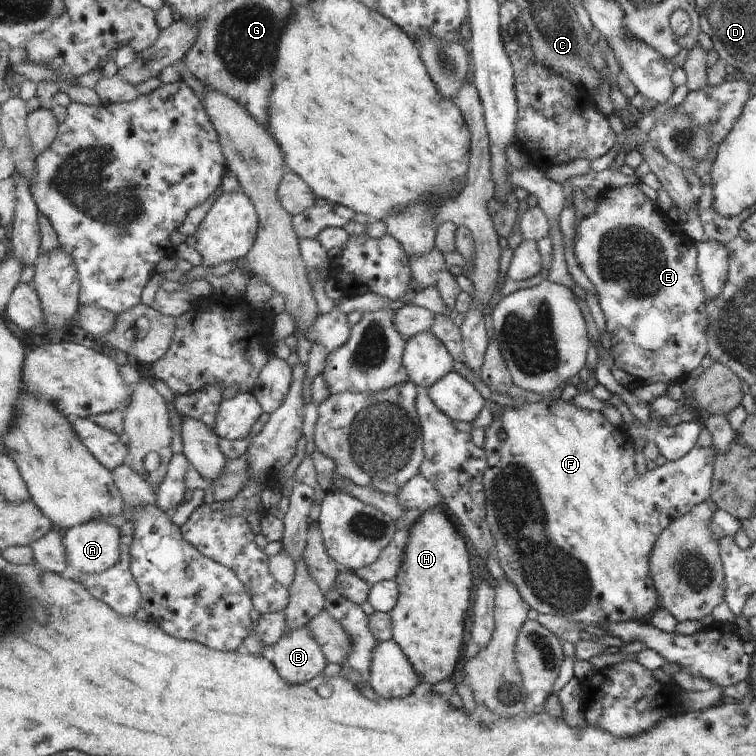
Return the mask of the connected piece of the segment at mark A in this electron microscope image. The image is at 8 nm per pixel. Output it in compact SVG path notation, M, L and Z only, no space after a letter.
M93 520L73 526L72 529L63 532L63 544L67 548L67 560L69 560L70 576L76 574L103 574L112 569L123 556L123 547L121 546L122 532L111 522L102 520Z

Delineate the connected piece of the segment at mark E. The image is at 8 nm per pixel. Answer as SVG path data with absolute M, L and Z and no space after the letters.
M625 185L603 192L599 200L597 200L595 212L581 219L581 221L575 225L574 256L577 260L577 264L579 264L596 290L600 308L604 313L606 326L612 335L613 359L618 368L630 373L631 376L637 378L638 381L643 380L646 386L651 386L653 382L663 382L663 384L667 385L670 383L679 384L687 377L688 372L691 372L693 368L699 366L701 358L703 358L706 353L704 331L706 330L707 322L705 322L705 306L703 306L703 304L705 304L705 296L703 296L703 288L701 288L701 282L699 282L695 242L679 228L679 222L672 221L667 215L663 216L663 213L659 214L659 212L653 208L651 200L649 200L641 190L637 190L637 186Z

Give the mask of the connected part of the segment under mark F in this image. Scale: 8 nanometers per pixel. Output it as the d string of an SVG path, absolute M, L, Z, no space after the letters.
M554 396L552 399L541 399L536 402L523 402L520 404L515 404L512 407L501 406L502 411L493 414L493 422L491 425L485 428L485 443L483 444L483 448L485 452L488 454L488 470L484 476L484 485L485 485L485 494L488 499L488 522L490 529L493 534L496 536L497 540L497 561L499 562L500 567L504 571L504 574L508 578L509 581L513 581L515 586L518 586L519 592L523 597L523 600L526 604L531 608L537 611L537 613L541 614L550 614L552 617L560 617L562 619L568 620L569 622L577 622L577 624L587 624L594 625L597 627L607 626L607 624L613 624L613 622L625 622L625 620L642 620L643 616L647 616L647 614L651 615L651 612L655 611L655 606L657 606L657 591L656 587L653 586L653 579L649 576L648 569L648 560L651 556L653 545L656 542L656 538L660 536L661 533L664 532L665 529L668 528L669 525L672 524L673 520L677 520L677 518L681 518L685 516L693 508L693 506L697 506L697 504L701 504L702 502L707 502L710 500L710 482L712 481L712 464L714 457L714 450L711 447L697 447L693 446L687 454L683 454L679 460L675 461L667 461L661 466L657 466L655 469L646 470L641 474L641 476L637 476L637 480L635 480L635 462L633 462L633 448L631 448L631 440L629 440L628 434L625 432L625 429L609 422L603 414L599 411L593 411L588 409L581 409L571 404L569 400L561 399L557 396Z

